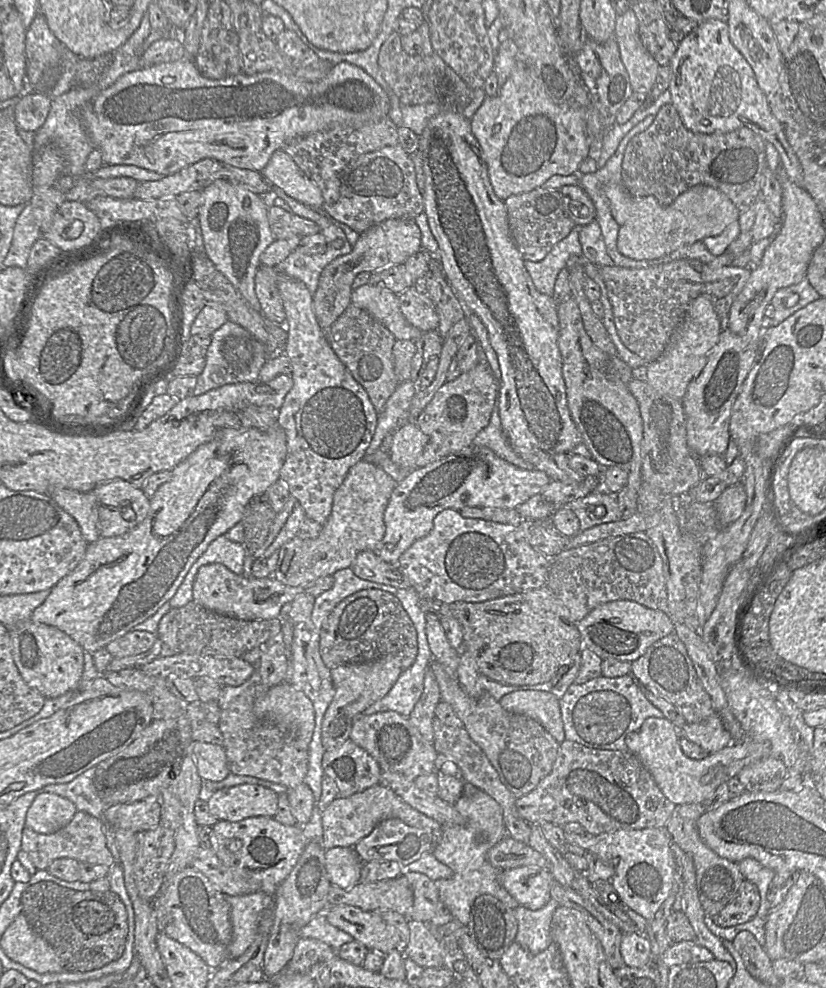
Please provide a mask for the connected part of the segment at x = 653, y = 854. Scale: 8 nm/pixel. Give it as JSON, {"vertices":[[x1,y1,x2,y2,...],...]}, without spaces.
{"vertices":[[664,828,617,830,599,835,579,835,566,832,565,839,568,844,576,844,584,848,610,866,614,870,611,882,620,901,647,920,654,918,655,913,666,900,676,882,671,837]]}

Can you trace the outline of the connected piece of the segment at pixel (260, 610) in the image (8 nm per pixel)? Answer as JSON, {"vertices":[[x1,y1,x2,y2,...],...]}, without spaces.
{"vertices":[[220,563,202,566,193,583,193,601,200,606,221,615,253,621,280,617,281,608,290,603,299,594,314,597,333,586,332,576,323,576,299,586,288,586,273,578,255,578,251,575,238,575]]}

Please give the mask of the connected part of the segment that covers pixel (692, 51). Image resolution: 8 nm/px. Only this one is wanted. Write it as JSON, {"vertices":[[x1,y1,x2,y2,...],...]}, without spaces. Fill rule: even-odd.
{"vertices":[[712,19,698,24,697,28,678,44,669,67,671,69,668,88,670,103,678,111,687,129,702,134,726,133,740,128,753,130,766,143,775,146,780,156,781,168,784,168,793,183,801,187,802,168,799,159,786,138,783,125,772,114,768,99,760,89,752,67,732,44,726,22]]}

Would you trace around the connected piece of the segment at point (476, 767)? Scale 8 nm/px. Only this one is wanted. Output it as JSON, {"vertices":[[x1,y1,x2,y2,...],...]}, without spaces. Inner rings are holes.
{"vertices":[[437,718,433,721,433,745,438,754,446,755,460,768,464,782,469,782,494,798,502,808,503,821,509,836,528,844,532,833,532,824,525,822,517,812,516,798,501,782,499,775,478,744,464,727,449,727]]}

